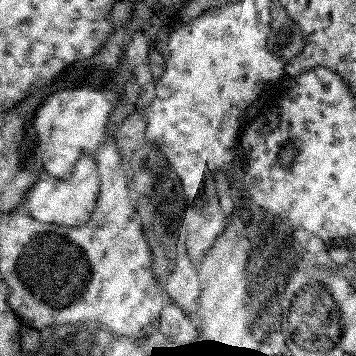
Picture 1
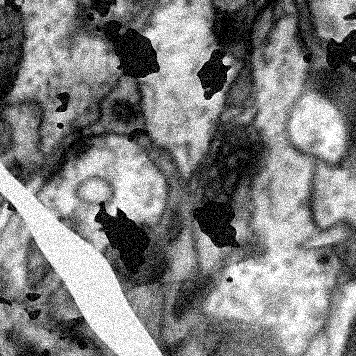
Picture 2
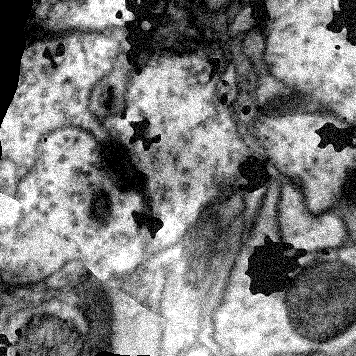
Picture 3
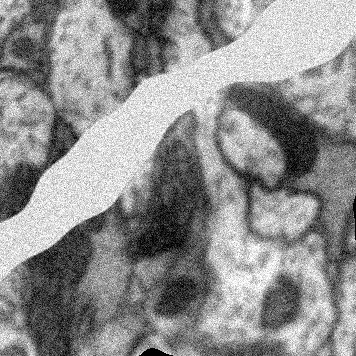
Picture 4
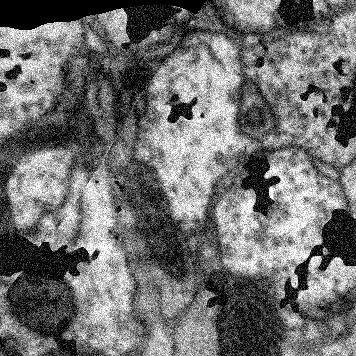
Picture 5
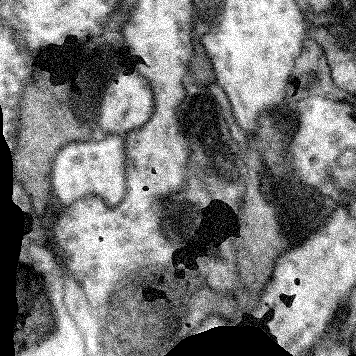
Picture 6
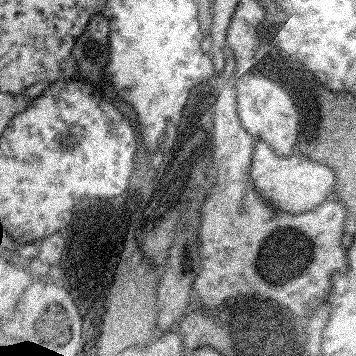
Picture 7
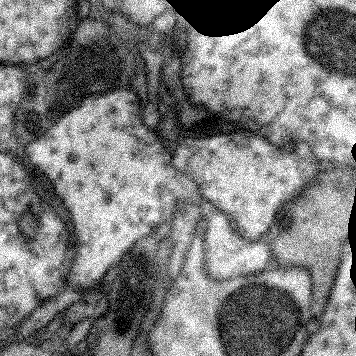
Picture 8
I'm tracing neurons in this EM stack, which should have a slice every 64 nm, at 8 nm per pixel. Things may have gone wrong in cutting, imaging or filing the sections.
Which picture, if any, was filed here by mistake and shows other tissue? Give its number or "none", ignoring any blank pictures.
none

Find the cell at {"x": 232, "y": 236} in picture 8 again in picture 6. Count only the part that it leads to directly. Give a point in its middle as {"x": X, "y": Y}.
{"x": 82, "y": 169}

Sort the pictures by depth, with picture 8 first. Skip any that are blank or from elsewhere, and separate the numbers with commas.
8, 3, 1, 5, 7, 4, 2, 6

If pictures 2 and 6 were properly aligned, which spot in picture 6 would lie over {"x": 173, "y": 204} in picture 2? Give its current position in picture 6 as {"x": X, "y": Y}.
{"x": 271, "y": 175}

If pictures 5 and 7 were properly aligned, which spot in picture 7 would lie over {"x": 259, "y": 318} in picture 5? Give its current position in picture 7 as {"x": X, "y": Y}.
{"x": 88, "y": 246}

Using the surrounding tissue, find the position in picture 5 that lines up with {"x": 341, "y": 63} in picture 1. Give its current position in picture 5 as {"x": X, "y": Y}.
{"x": 314, "y": 137}

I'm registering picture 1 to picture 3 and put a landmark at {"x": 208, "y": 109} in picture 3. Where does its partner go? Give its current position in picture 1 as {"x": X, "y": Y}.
{"x": 174, "y": 85}

